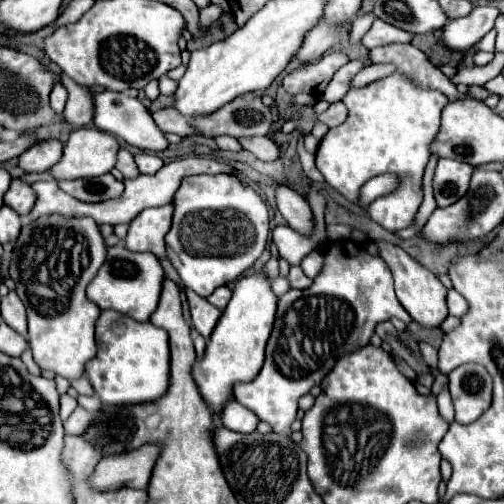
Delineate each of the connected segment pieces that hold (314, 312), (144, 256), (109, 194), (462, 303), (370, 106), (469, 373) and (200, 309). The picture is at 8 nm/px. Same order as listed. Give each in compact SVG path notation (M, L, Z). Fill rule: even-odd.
M351 241L327 243L325 249L327 249L325 267L323 267L321 275L315 279L315 283L309 289L290 289L287 293L279 296L275 327L269 337L265 363L261 367L259 375L249 383L235 383L233 385L235 399L241 405L249 407L255 415L259 415L259 419L269 423L273 427L273 431L281 433L281 435L291 433L289 427L295 421L299 397L309 393L315 385L319 385L321 379L333 369L333 363L339 357L365 347L369 343L371 335L375 333L377 323L392 318L398 318L406 325L412 322L412 318L395 295L393 277L381 257L369 255L363 247L359 247Z
M115 245L107 249L105 263L101 265L93 283L87 287L87 297L101 309L119 311L135 321L149 321L159 303L163 277L163 267L153 253L133 253L127 251L125 245Z
M105 173L101 177L89 177L89 179L73 179L73 181L59 181L59 187L73 195L75 199L83 199L87 203L99 203L113 199L123 193L123 181L115 179L111 173Z
M449 289L447 295L447 305L449 305L449 313L455 317L461 317L467 311L467 301L463 295L459 295L455 289Z
M393 73L365 87L349 89L343 97L343 103L349 109L347 121L335 129L329 129L319 143L317 167L325 181L355 205L363 183L379 173L397 173L401 179L399 189L387 197L375 199L365 211L373 221L391 233L411 227L423 201L421 179L431 157L429 143L437 137L445 101L449 99L441 91L423 89L401 73Z
M465 363L453 369L449 373L449 389L457 423L473 423L491 407L491 375L479 363Z
M187 289L187 301L189 301L189 311L191 311L191 317L193 317L195 329L205 339L209 339L209 335L213 333L213 329L215 329L219 317L221 317L221 311L215 305L209 305L205 297L199 297L197 293L193 293L189 289Z

